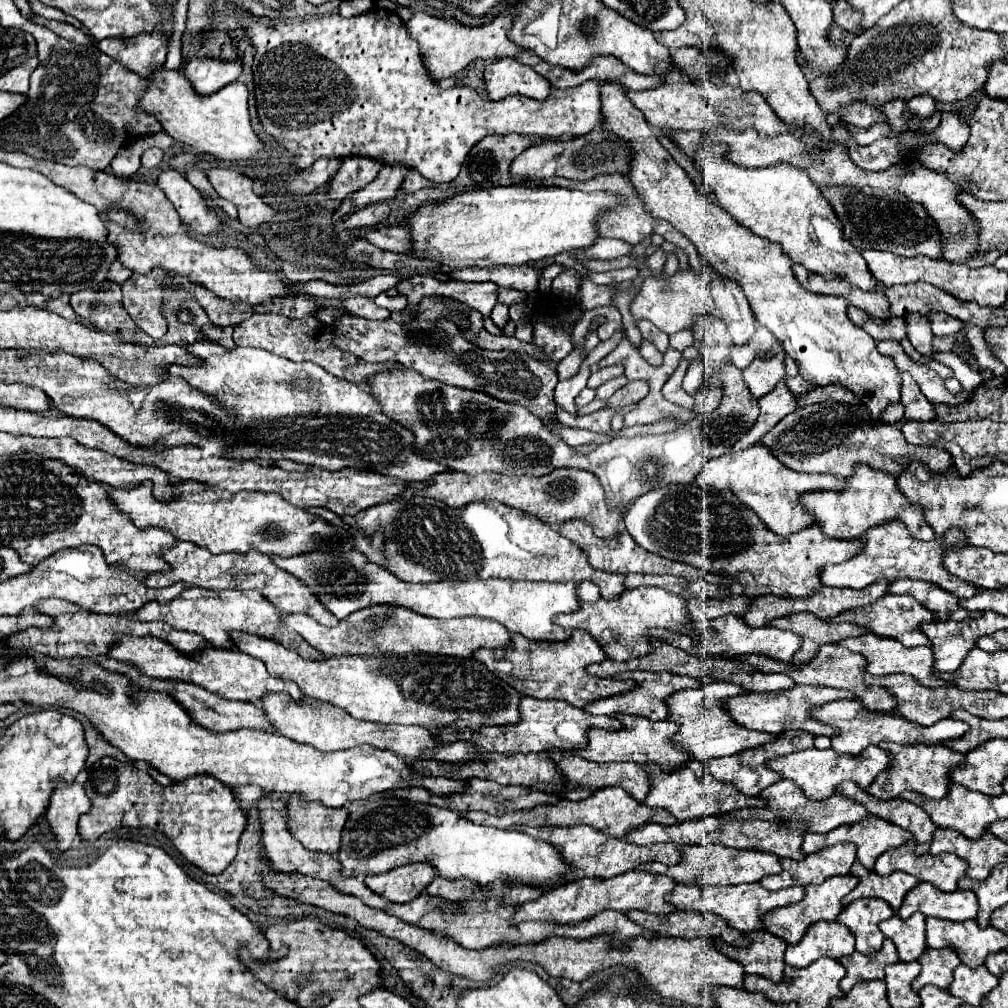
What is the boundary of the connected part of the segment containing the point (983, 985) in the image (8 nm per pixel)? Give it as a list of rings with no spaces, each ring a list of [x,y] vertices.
[[[960,964],[954,970],[954,980],[948,988],[948,994],[962,1000],[962,1004],[978,1006],[980,1000],[998,986],[998,978],[992,976],[984,966],[980,968],[966,968]]]

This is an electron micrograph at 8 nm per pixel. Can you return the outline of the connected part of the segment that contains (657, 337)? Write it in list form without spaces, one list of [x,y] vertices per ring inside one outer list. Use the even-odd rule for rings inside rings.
[[[640,320],[638,328],[642,332],[642,338],[648,340],[650,344],[654,344],[662,354],[669,348],[669,336],[666,336],[662,330],[658,330],[650,320]]]

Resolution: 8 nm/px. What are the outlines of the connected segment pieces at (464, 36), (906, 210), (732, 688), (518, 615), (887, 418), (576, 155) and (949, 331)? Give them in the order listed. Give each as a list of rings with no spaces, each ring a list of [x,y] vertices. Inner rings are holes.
[[[416,12],[414,18],[406,22],[406,30],[410,32],[410,38],[418,42],[426,70],[430,72],[432,80],[436,80],[436,82],[456,76],[476,58],[488,60],[492,56],[510,56],[510,54],[520,52],[522,48],[516,46],[514,42],[510,42],[506,36],[510,26],[512,26],[510,16],[498,16],[484,26],[472,28],[472,26],[464,26],[456,20],[440,20],[430,14],[424,14],[424,12]]]
[[[822,186],[822,198],[834,208],[838,220],[844,226],[844,236],[858,250],[886,250],[898,256],[918,256],[924,254],[928,258],[942,258],[942,238],[938,226],[922,208],[922,204],[914,204],[902,198],[896,190],[878,190],[878,188],[858,188],[858,186]]]
[[[712,682],[694,690],[682,690],[682,692],[674,692],[674,696],[670,696],[670,716],[668,720],[676,722],[680,726],[678,734],[672,736],[672,744],[686,750],[686,754],[702,764],[708,764],[714,758],[722,758],[722,756],[734,756],[736,752],[748,750],[748,748],[756,748],[762,746],[766,742],[776,740],[774,734],[766,734],[766,732],[754,732],[754,730],[746,730],[742,726],[738,726],[728,712],[724,710],[724,700],[730,696],[738,696],[738,694],[746,694],[746,690],[742,690],[736,684],[726,684],[726,682]]]
[[[314,550],[304,556],[270,556],[278,568],[290,572],[294,578],[302,580],[322,600],[326,610],[330,610],[338,620],[350,616],[356,610],[390,604],[402,606],[416,614],[450,620],[462,616],[480,616],[496,620],[510,632],[522,634],[528,640],[548,640],[560,642],[568,638],[568,632],[552,622],[556,612],[578,610],[578,596],[574,582],[518,582],[518,580],[468,580],[468,582],[430,582],[430,584],[410,584],[398,580],[386,568],[368,564],[366,556],[354,550]]]
[[[902,402],[898,404],[890,404],[890,408],[886,408],[886,412],[882,412],[882,422],[900,422],[904,420],[904,406]]]
[[[602,128],[592,130],[586,136],[574,138],[574,140],[546,140],[542,144],[530,146],[524,150],[510,166],[512,176],[528,178],[528,184],[540,186],[542,178],[554,178],[564,176],[570,180],[590,180],[600,174],[628,174],[630,158],[626,158],[626,142]]]
[[[934,312],[928,318],[932,324],[934,336],[954,336],[954,334],[962,332],[962,328],[964,328],[964,324],[960,320],[954,320],[952,316],[946,316],[942,312]]]

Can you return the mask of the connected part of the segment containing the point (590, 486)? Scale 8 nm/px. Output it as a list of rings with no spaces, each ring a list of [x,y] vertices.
[[[558,468],[546,476],[506,476],[506,474],[480,474],[480,476],[466,476],[462,472],[440,472],[438,476],[430,478],[428,496],[436,498],[450,508],[464,508],[470,502],[480,500],[498,500],[506,506],[522,510],[526,514],[536,516],[546,524],[562,524],[566,520],[584,520],[592,526],[598,538],[612,538],[618,534],[620,522],[626,514],[624,512],[608,512],[604,490],[598,478],[586,470],[578,468]]]

